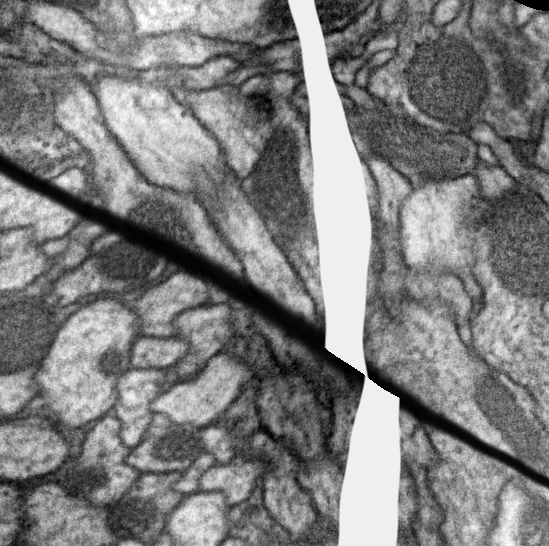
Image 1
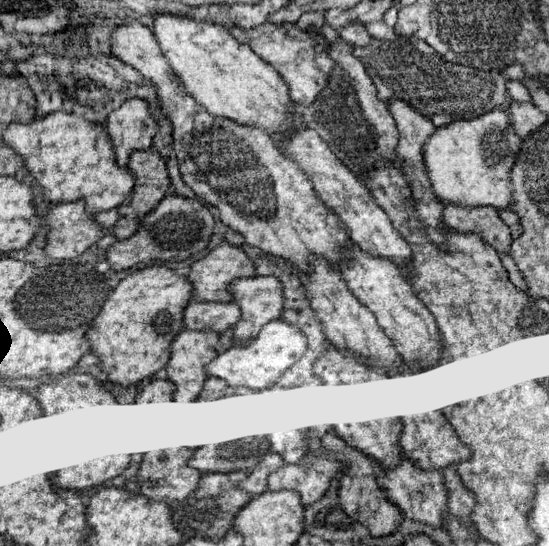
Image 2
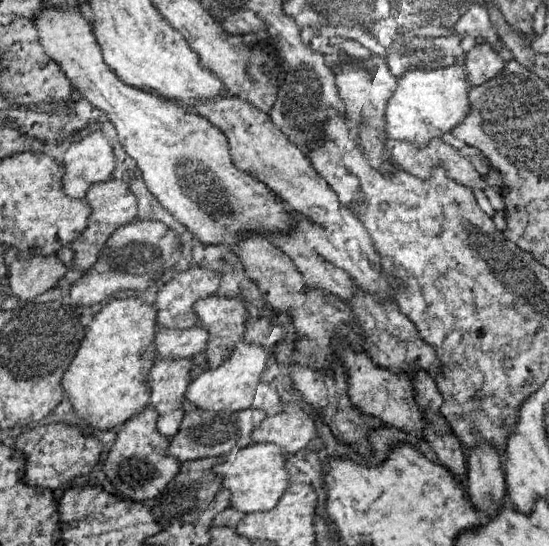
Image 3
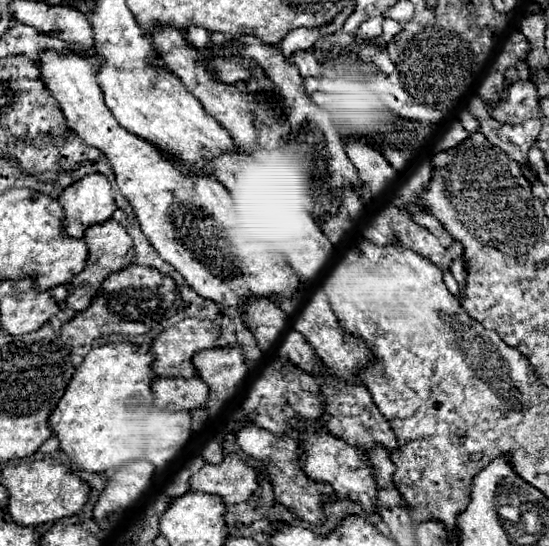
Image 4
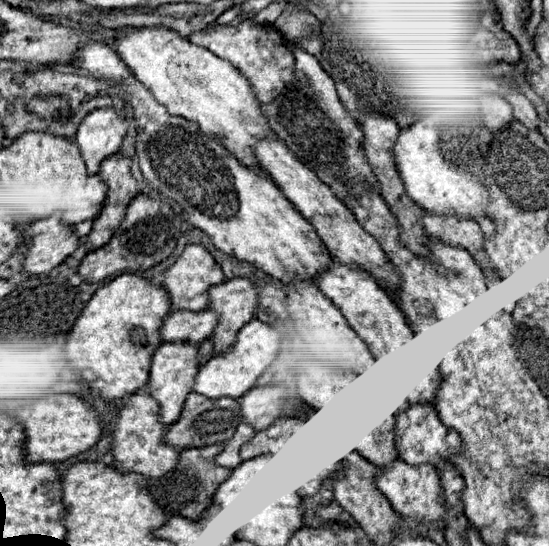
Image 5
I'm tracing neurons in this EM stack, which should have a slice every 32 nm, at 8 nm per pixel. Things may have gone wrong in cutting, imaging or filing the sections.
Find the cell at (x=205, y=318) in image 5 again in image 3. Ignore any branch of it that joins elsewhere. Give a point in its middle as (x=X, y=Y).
(x=175, y=344)

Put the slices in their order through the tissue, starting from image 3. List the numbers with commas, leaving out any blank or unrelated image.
3, 4, 1, 2, 5

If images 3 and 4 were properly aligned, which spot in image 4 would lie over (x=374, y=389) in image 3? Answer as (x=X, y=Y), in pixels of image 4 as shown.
(x=323, y=452)

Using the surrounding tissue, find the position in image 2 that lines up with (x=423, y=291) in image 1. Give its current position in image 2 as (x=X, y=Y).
(x=458, y=217)

